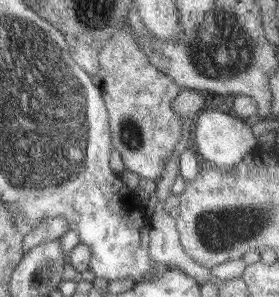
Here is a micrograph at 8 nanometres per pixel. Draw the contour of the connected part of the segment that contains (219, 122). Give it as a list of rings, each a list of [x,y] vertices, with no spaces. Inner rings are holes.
[[[225,107],[206,109],[196,119],[195,138],[192,142],[201,160],[210,161],[220,169],[238,164],[246,155],[258,147],[258,137],[252,131],[252,121],[237,118]]]

